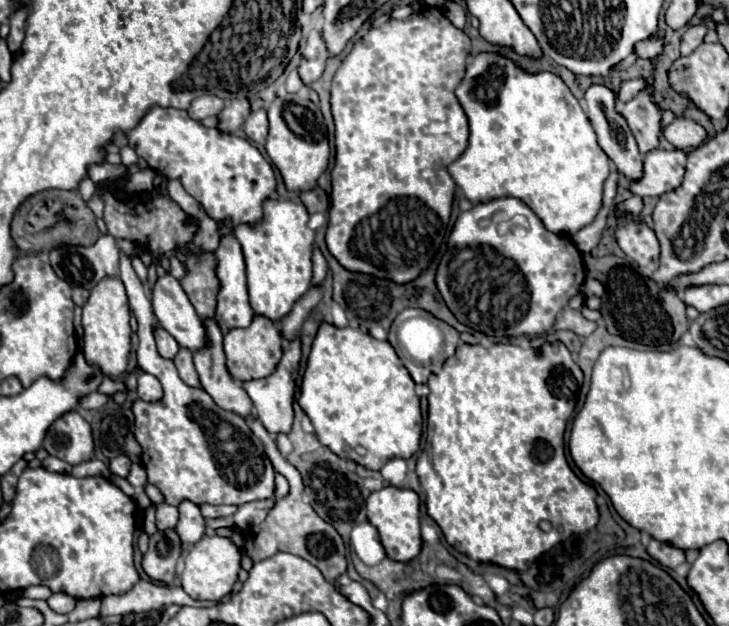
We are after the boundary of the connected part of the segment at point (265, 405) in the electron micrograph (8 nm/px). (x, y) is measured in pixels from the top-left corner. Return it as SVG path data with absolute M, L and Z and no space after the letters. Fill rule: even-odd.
M298 338L288 342L286 348L284 348L284 356L278 364L278 368L274 370L274 374L270 374L268 378L260 378L260 380L250 380L250 382L244 382L244 390L248 392L250 400L254 402L254 410L256 410L256 416L260 418L260 422L264 424L264 428L278 436L278 434L288 434L290 428L292 428L292 420L294 420L294 410L292 410L292 404L294 404L294 388L296 388L296 376L298 376L298 362L300 362L300 342Z

